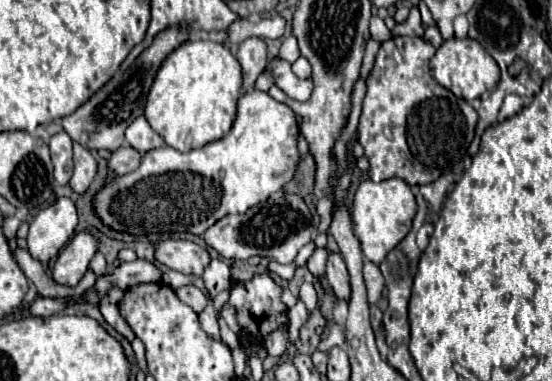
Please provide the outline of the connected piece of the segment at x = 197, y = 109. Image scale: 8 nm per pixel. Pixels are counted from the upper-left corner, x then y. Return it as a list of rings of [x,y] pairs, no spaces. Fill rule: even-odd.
[[[188,40],[162,62],[150,88],[144,116],[168,146],[180,152],[202,148],[230,132],[240,88],[240,62],[230,50],[212,40]]]

